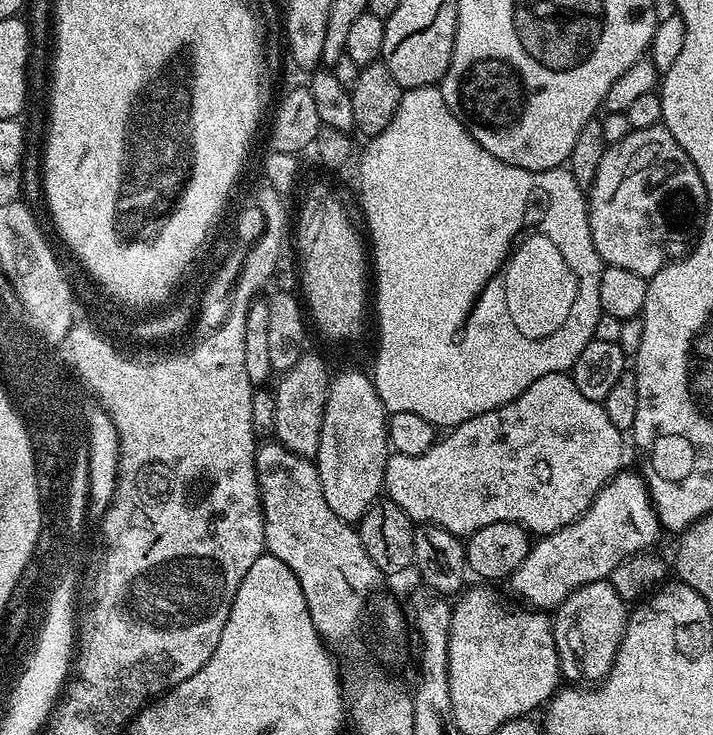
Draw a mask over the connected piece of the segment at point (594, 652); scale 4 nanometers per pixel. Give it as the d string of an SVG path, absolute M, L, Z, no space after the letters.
M608 580L590 582L571 592L561 602L559 608L554 612L552 633L560 659L560 675L565 681L576 686L592 686L603 680L618 654L618 646L622 642L624 631L628 625L629 611L629 605L620 597L618 590L614 590L614 586Z

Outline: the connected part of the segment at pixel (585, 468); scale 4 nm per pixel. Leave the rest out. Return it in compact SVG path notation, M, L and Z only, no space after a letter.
M555 372L546 374L546 378L538 378L538 382L534 382L525 392L518 394L518 398L514 398L514 402L506 402L506 406L486 410L486 414L478 414L478 418L470 418L451 429L447 434L441 435L430 446L430 450L426 450L426 454L407 456L401 452L392 452L384 471L384 492L387 499L400 504L405 514L416 524L442 526L461 538L467 538L473 532L482 530L482 526L490 526L494 522L519 523L529 534L535 534L537 537L549 536L551 532L562 530L562 526L570 526L570 522L574 522L592 505L594 498L602 490L602 486L610 483L617 472L621 471L623 464L620 463L624 460L624 440L626 444L625 433L620 432L618 426L614 426L614 422L610 422L610 417L606 415L601 401L583 396L582 390L578 390L578 386L574 386L571 375Z

